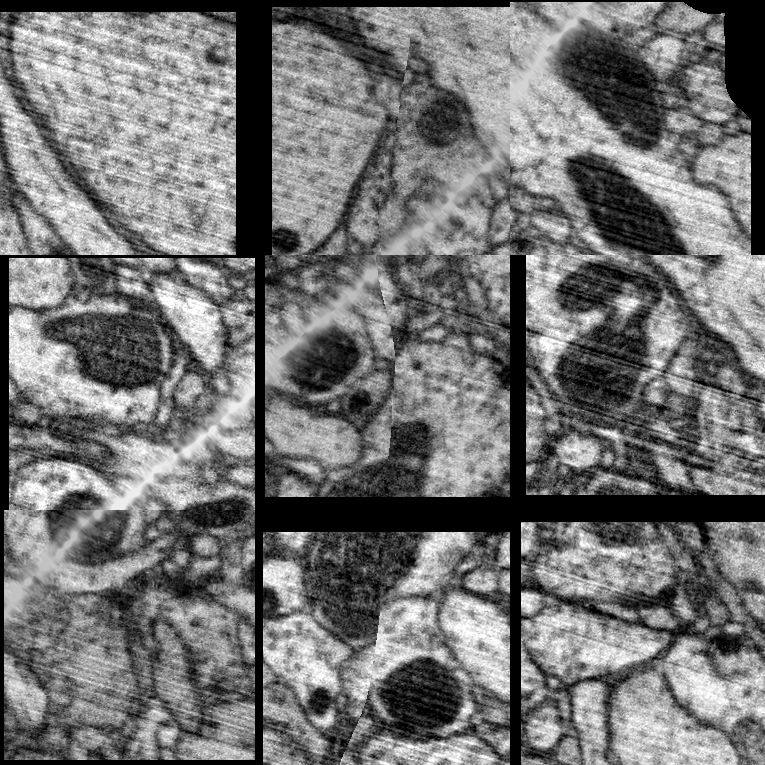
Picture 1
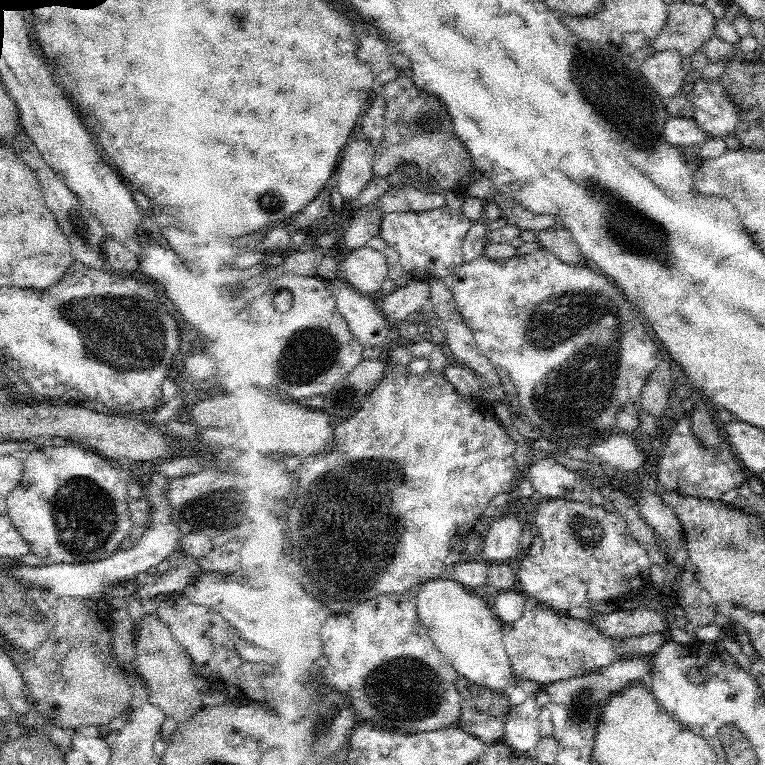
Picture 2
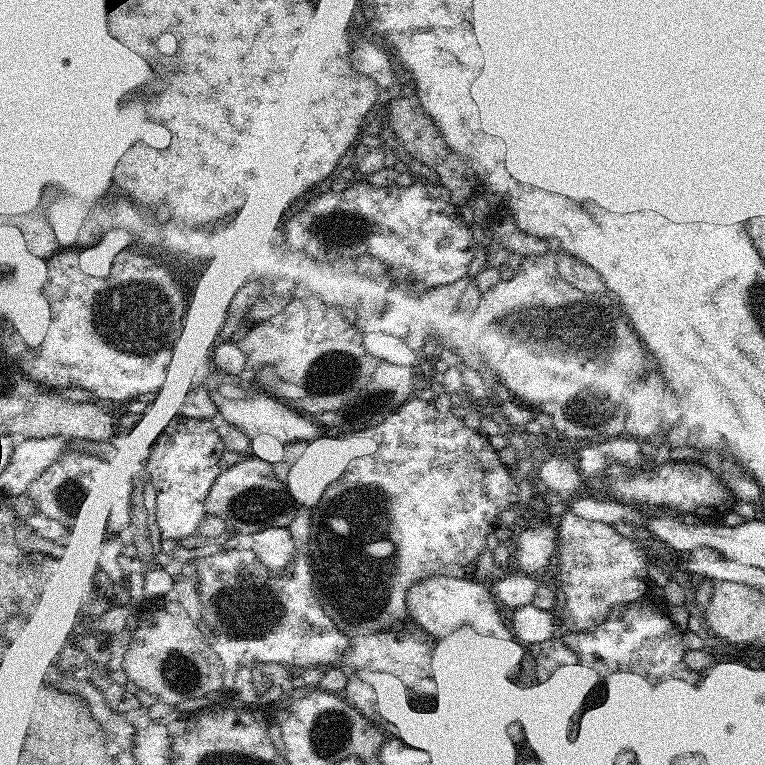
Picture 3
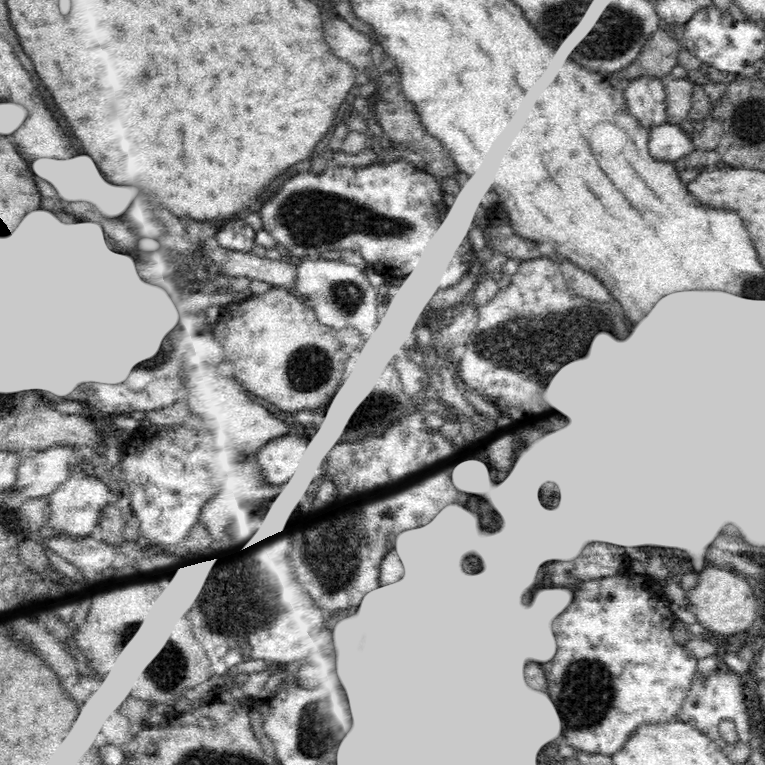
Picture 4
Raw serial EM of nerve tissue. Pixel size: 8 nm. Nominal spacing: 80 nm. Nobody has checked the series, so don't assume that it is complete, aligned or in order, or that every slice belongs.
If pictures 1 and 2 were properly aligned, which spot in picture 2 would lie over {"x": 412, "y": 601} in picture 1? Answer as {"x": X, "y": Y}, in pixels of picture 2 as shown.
{"x": 396, "y": 595}

